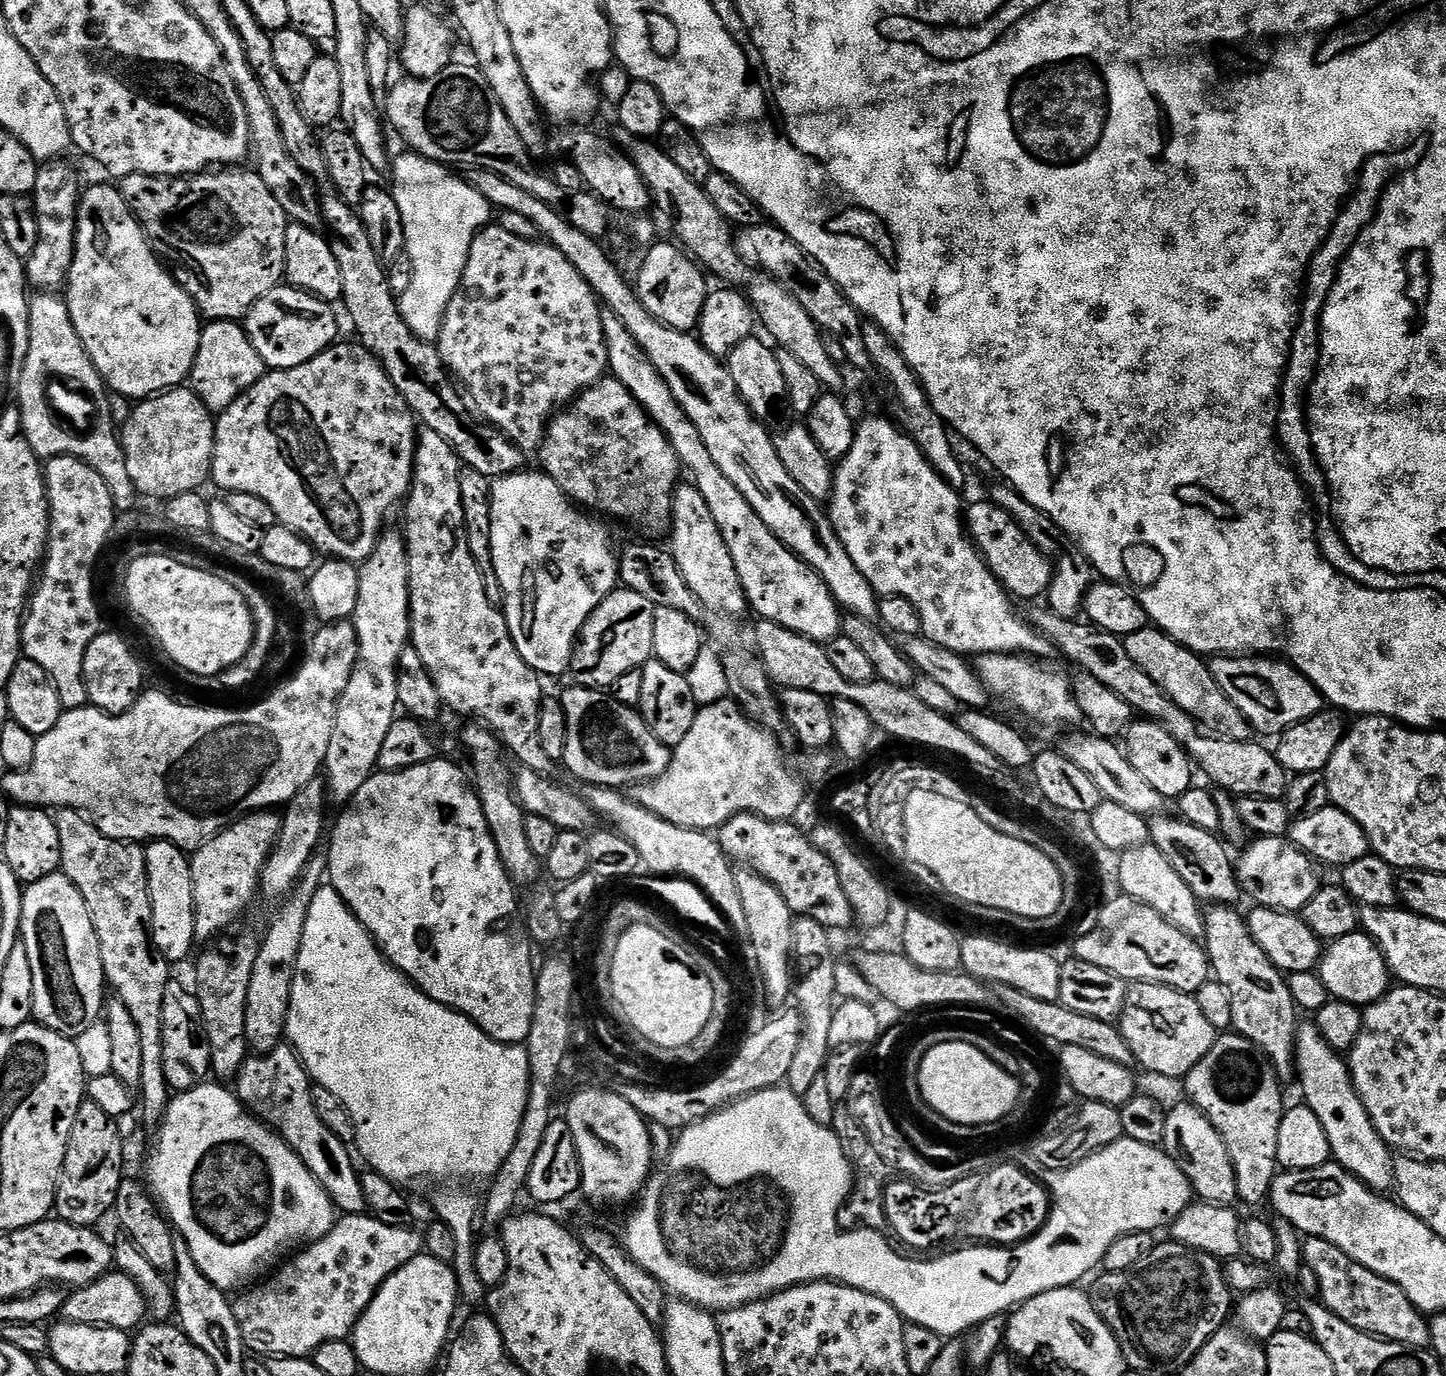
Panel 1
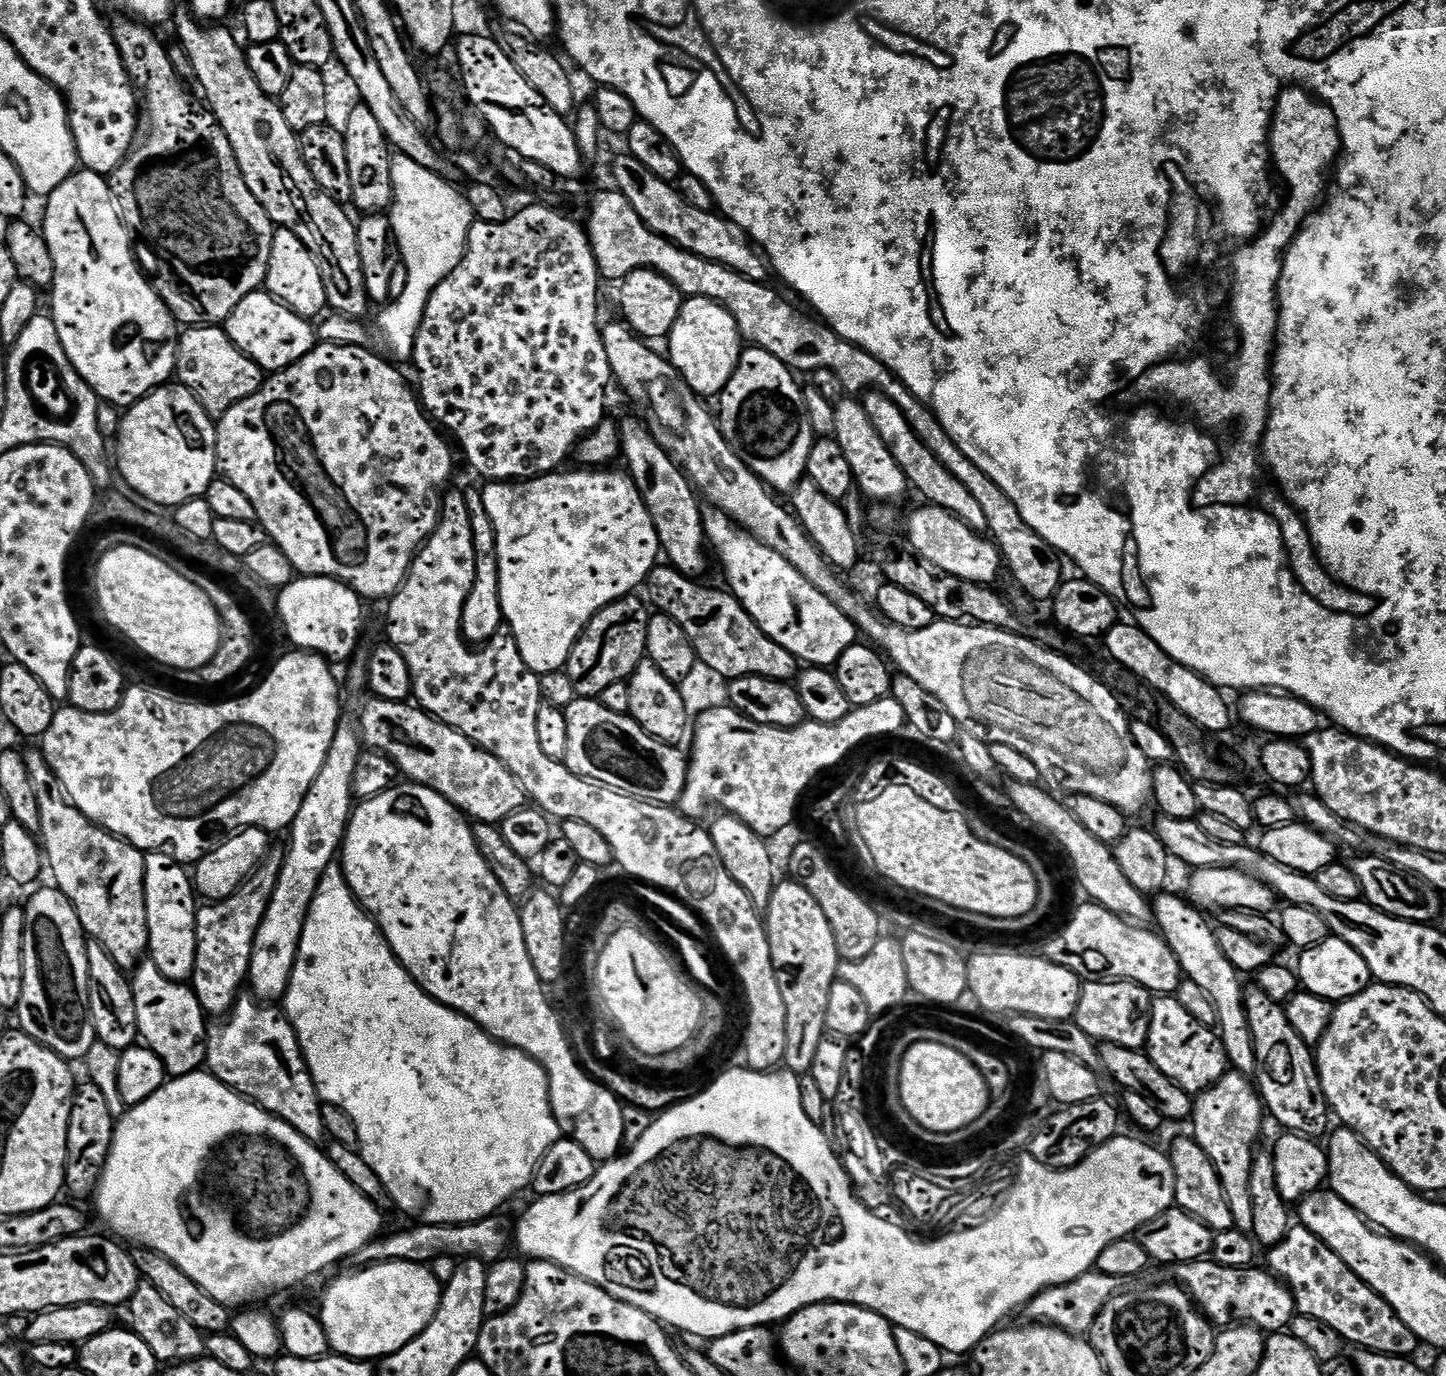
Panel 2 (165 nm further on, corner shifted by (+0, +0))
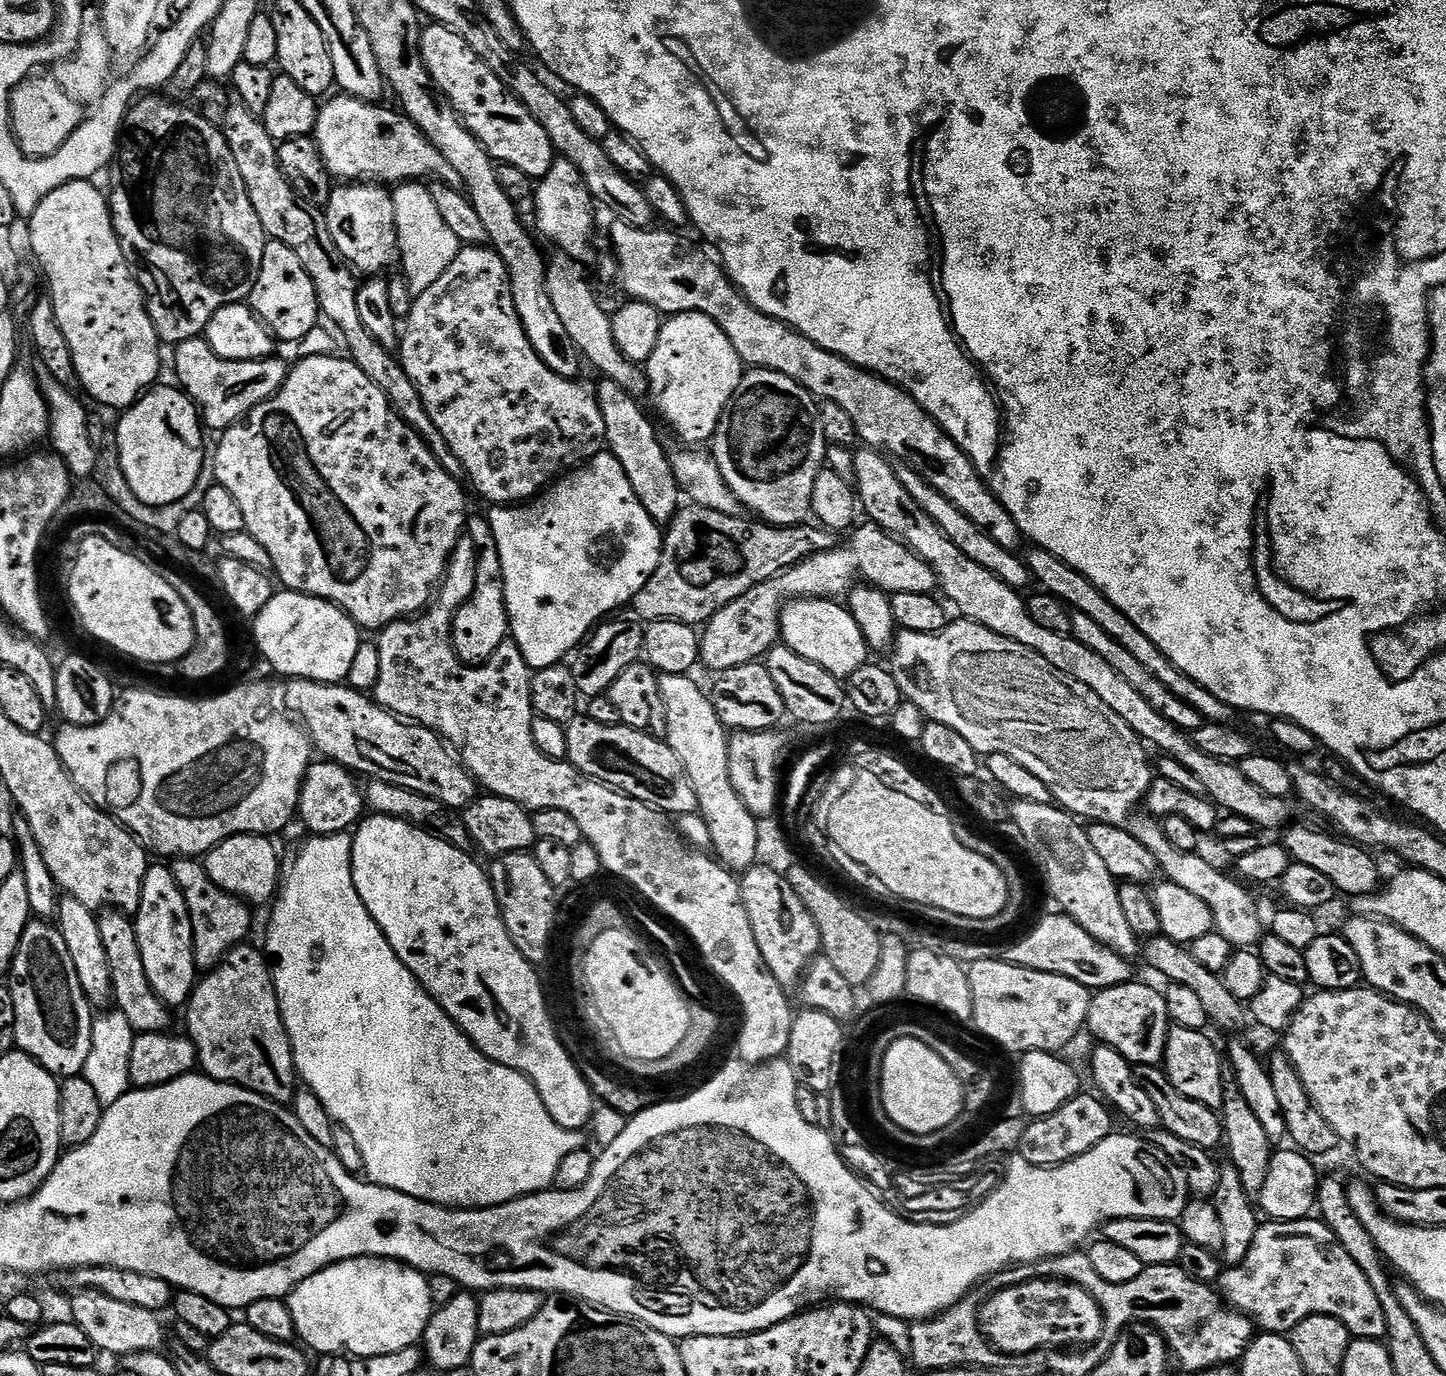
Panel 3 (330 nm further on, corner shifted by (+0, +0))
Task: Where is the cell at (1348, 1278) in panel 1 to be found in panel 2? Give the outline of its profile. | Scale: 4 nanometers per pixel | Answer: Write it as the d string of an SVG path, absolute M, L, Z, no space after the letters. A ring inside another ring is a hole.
M1293 1226L1282 1242L1267 1249L1266 1255L1272 1275L1292 1291L1299 1315L1326 1322L1326 1326L1338 1330L1349 1345L1357 1344L1357 1349L1387 1356L1415 1357L1418 1341L1406 1322L1402 1322L1387 1302L1366 1286L1366 1282L1362 1282L1362 1278L1358 1278L1358 1274L1354 1274L1354 1270L1350 1270L1350 1266L1346 1266L1346 1262L1342 1262L1342 1258L1338 1258L1338 1254L1334 1254L1334 1250L1309 1228Z

